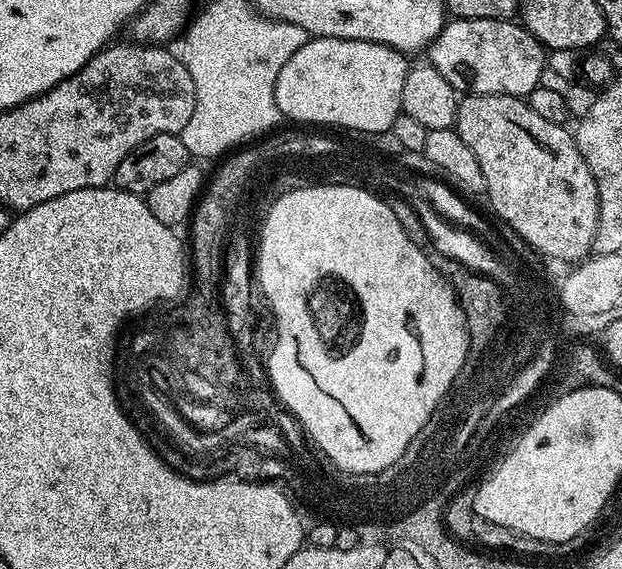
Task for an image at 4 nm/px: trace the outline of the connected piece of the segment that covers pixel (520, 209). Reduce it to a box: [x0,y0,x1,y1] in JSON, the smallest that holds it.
[454,94,598,266]

